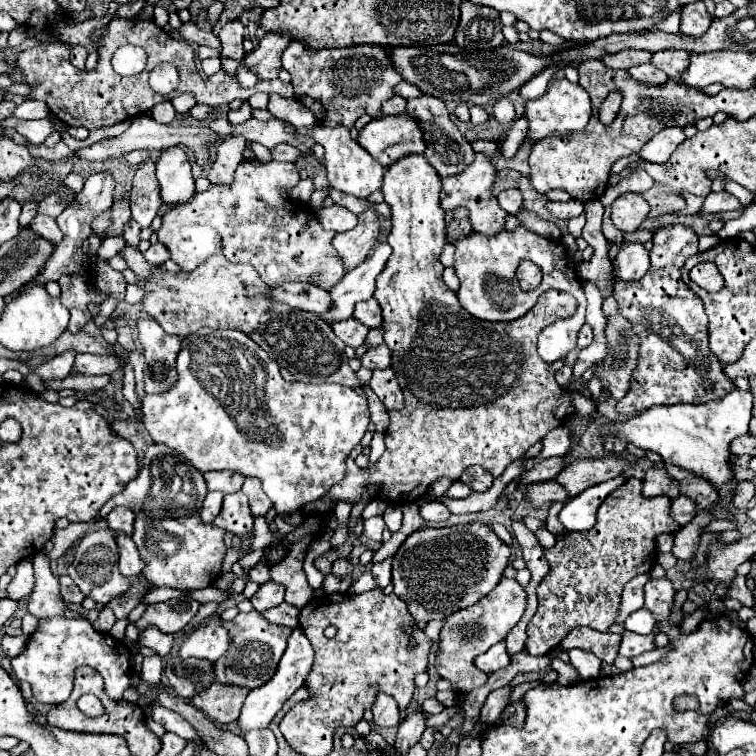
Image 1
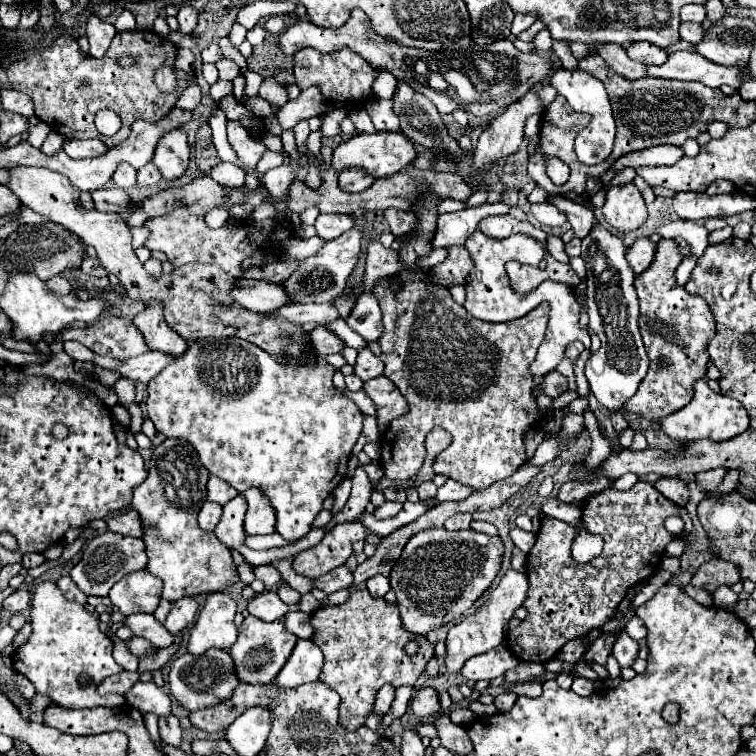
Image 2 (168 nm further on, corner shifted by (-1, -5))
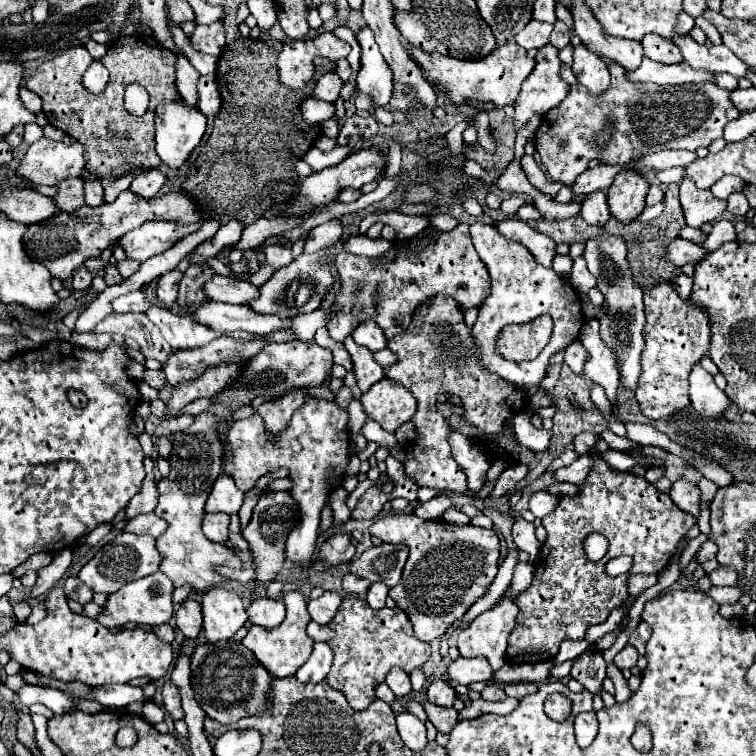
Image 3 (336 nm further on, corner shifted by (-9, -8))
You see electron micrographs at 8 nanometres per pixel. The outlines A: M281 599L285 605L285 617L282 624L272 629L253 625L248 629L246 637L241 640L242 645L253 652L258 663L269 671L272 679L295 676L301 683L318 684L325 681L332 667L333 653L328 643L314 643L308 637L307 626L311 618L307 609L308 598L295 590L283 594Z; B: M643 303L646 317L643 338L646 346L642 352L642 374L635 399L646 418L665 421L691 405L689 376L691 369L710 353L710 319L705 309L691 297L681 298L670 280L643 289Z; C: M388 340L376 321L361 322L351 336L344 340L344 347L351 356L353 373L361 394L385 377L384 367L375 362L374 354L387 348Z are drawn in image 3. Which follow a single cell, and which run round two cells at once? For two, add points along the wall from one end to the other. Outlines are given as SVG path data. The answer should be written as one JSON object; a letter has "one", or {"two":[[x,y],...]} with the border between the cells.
{"A":{"two":[[314,643],[310,650],[310,655],[295,672],[295,675]]},"B":"one","C":{"two":[[351,334],[359,344],[375,352]]}}

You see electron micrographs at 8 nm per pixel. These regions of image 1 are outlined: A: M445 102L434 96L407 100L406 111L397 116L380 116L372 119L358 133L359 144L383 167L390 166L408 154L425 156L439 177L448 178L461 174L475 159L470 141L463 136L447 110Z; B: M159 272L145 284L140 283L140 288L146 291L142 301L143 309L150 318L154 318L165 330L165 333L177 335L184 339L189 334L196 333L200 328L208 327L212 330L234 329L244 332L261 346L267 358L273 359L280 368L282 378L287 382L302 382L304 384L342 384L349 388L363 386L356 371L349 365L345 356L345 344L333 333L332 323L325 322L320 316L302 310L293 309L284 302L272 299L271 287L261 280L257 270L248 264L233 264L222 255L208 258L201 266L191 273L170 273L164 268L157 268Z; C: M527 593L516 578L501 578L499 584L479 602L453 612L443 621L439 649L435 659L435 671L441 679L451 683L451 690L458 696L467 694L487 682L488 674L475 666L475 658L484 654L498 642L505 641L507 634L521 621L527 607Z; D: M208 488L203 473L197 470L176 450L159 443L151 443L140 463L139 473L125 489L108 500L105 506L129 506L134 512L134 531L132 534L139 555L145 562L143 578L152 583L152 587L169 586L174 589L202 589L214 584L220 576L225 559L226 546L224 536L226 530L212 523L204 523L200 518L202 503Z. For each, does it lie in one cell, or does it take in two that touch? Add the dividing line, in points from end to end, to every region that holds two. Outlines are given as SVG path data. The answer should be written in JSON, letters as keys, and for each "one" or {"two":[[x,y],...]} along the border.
{"A":{"two":[[406,110],[420,127],[425,144],[422,155]]},"B":"one","C":"one","D":"one"}

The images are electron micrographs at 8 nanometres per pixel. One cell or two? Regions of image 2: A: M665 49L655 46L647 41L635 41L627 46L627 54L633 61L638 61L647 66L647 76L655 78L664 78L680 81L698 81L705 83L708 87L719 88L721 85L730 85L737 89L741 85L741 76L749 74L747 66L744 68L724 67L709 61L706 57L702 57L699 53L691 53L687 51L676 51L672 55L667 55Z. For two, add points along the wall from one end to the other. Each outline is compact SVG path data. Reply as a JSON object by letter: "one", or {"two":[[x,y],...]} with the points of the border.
{"A":{"two":[[668,55],[662,64],[647,66]]}}

